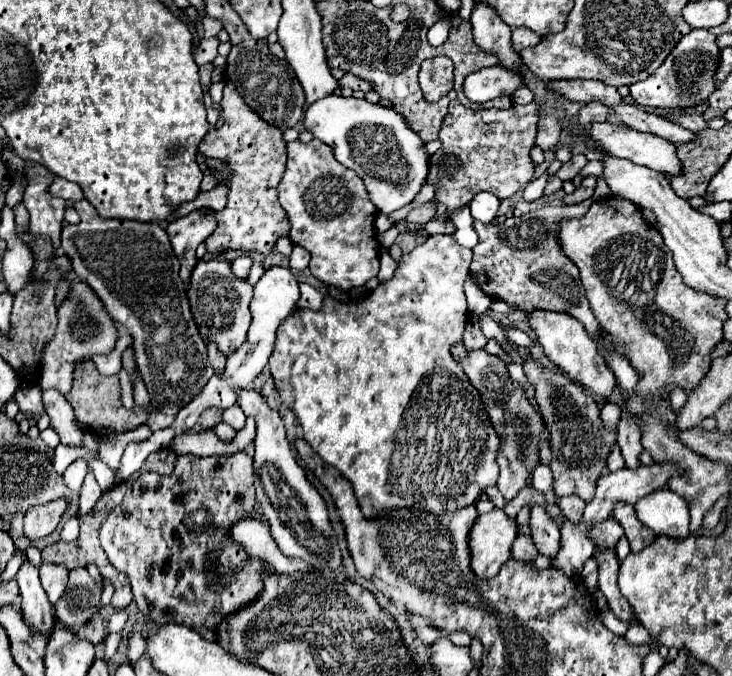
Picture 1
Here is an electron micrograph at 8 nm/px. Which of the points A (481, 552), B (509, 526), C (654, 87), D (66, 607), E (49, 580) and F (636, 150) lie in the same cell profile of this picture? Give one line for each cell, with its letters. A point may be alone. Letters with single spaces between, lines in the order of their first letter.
A B
C
D
E
F

